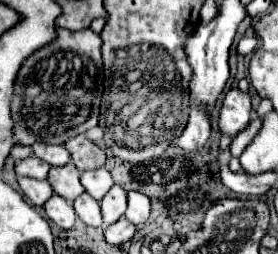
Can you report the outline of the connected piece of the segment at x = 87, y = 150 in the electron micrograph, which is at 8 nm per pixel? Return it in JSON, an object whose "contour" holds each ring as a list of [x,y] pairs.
{"contour":[[[84,134],[74,136],[70,140],[64,142],[64,146],[68,148],[72,162],[78,170],[94,170],[94,168],[102,168],[106,164],[106,154],[104,150],[100,150],[92,140],[88,140]]]}

